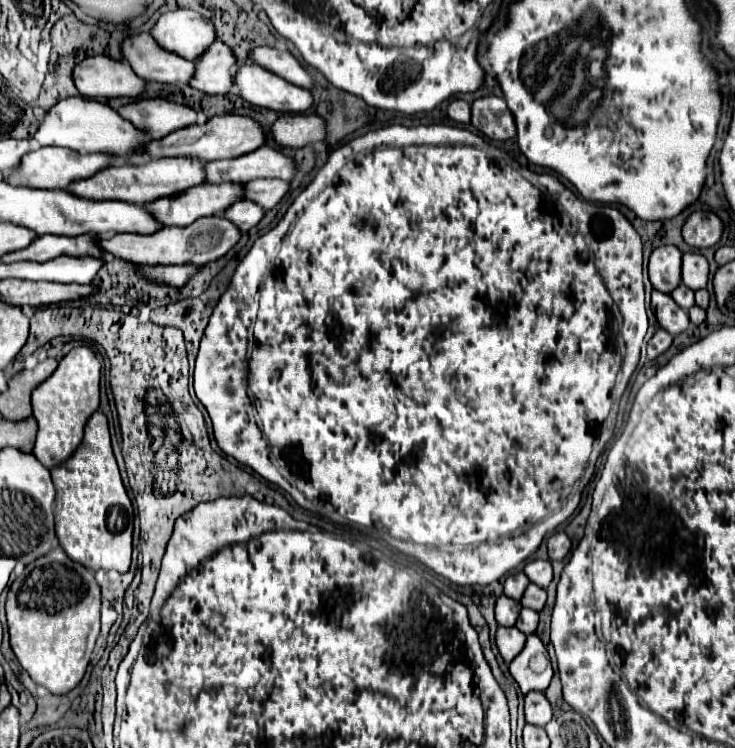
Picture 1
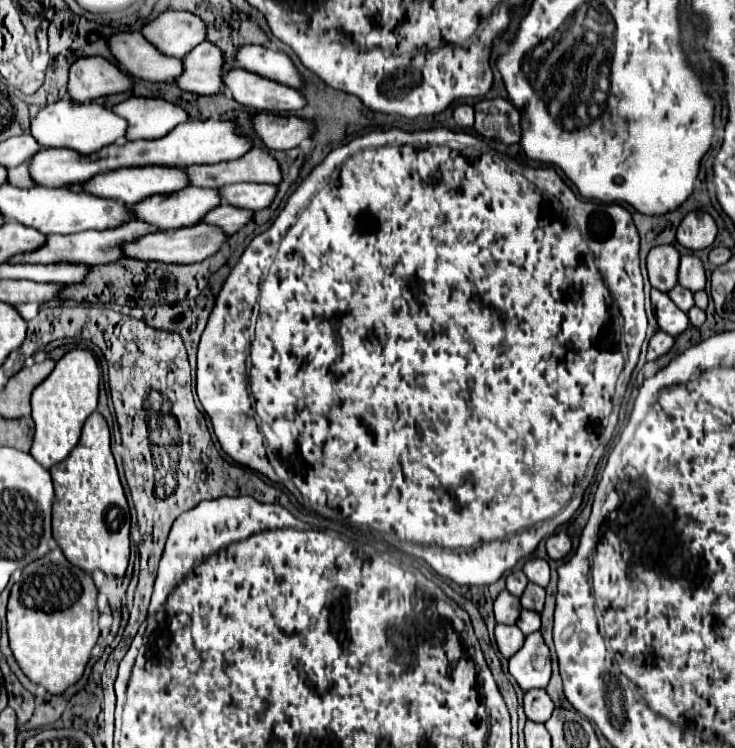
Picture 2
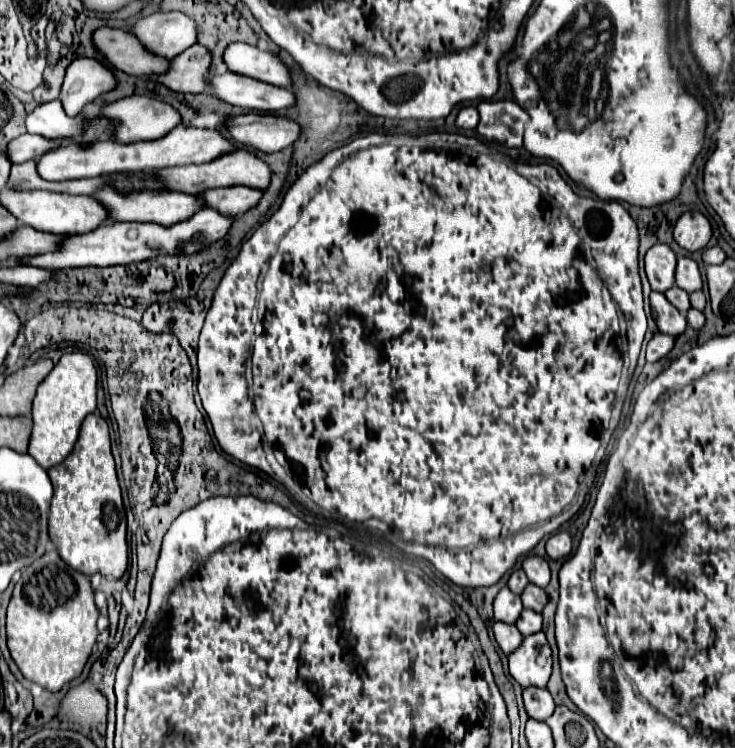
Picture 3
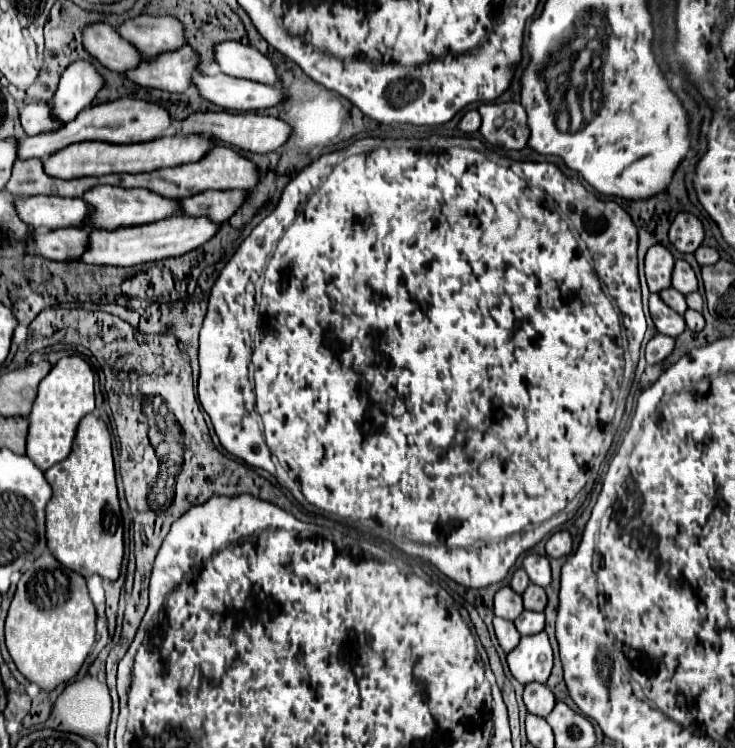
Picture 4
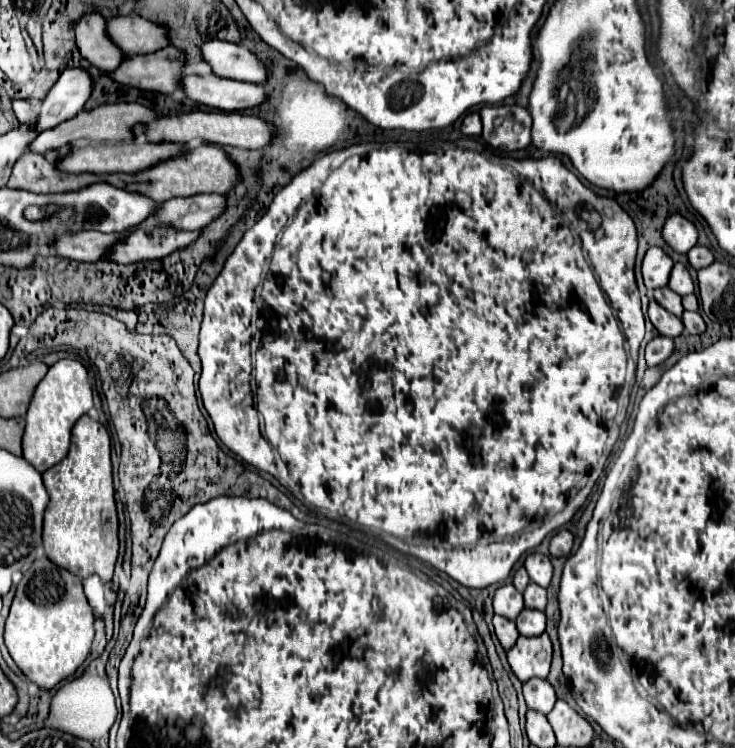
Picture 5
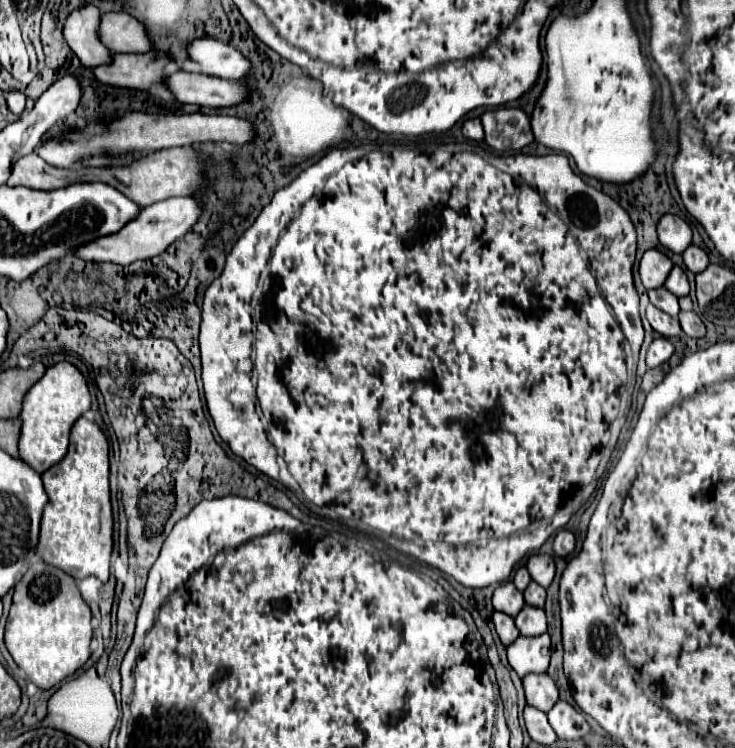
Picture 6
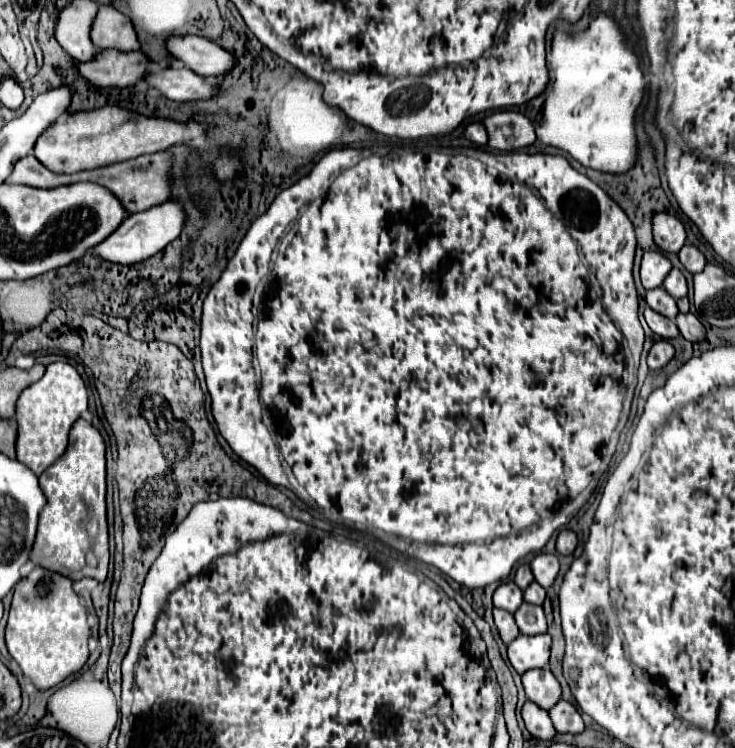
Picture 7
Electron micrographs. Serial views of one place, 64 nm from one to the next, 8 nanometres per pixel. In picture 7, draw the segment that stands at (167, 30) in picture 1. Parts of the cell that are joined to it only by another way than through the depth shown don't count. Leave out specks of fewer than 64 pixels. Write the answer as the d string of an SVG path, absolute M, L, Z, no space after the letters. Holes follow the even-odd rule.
M100 6L92 26L92 42L96 48L116 48L122 52L140 50L140 40L130 18L114 6Z

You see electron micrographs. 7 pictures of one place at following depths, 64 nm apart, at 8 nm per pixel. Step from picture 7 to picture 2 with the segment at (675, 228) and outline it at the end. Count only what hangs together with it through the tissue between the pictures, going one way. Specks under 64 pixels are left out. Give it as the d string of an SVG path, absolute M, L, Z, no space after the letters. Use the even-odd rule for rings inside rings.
M696 210L686 214L682 224L678 226L676 236L678 236L678 242L688 250L702 250L712 246L712 242L716 240L716 234L718 234L716 220L708 212Z

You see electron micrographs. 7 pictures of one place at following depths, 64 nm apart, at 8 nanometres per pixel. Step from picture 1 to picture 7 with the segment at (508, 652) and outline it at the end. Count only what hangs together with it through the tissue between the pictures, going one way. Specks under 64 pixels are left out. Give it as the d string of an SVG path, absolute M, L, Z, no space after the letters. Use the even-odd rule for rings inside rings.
M494 608L494 624L496 624L498 634L500 634L504 644L510 644L520 634L520 630L518 630L518 626L514 622L514 616L510 612L506 612L506 610Z

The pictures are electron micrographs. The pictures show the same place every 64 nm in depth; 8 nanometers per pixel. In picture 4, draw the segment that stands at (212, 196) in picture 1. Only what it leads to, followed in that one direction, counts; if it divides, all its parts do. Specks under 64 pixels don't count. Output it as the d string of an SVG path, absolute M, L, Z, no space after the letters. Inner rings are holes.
M96 186L92 190L88 190L82 196L84 202L94 206L94 216L88 220L90 228L106 228L106 230L114 230L118 226L138 226L138 224L146 224L146 222L158 222L170 216L180 214L180 200L176 198L162 198L160 194L154 194L146 188L118 188L118 186Z

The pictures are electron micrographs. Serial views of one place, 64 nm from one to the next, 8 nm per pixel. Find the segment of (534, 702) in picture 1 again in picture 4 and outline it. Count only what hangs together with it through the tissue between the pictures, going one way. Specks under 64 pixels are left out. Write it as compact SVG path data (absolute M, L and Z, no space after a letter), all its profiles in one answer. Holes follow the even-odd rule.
M532 682L532 684L524 686L524 704L530 714L546 718L552 712L556 702L554 702L554 694L550 692L550 688L546 684Z

